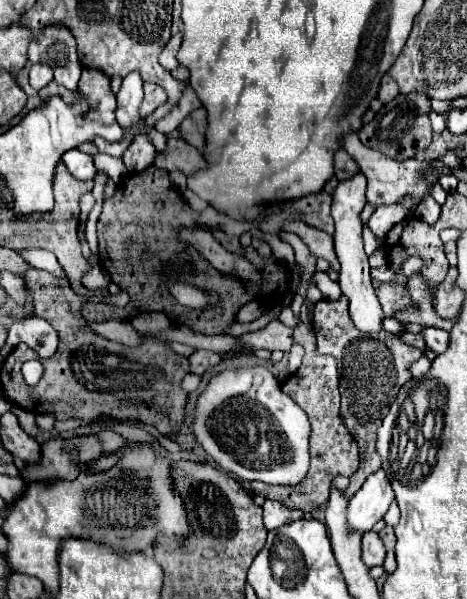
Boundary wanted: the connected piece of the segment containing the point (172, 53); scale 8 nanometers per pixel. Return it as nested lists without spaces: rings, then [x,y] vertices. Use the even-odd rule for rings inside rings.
[[[182,32],[174,34],[174,36],[170,38],[170,42],[166,44],[166,48],[162,50],[160,62],[162,62],[164,68],[168,66],[168,70],[174,70],[174,68],[180,64],[180,62],[178,62],[178,48],[180,48],[180,44],[182,44]]]

